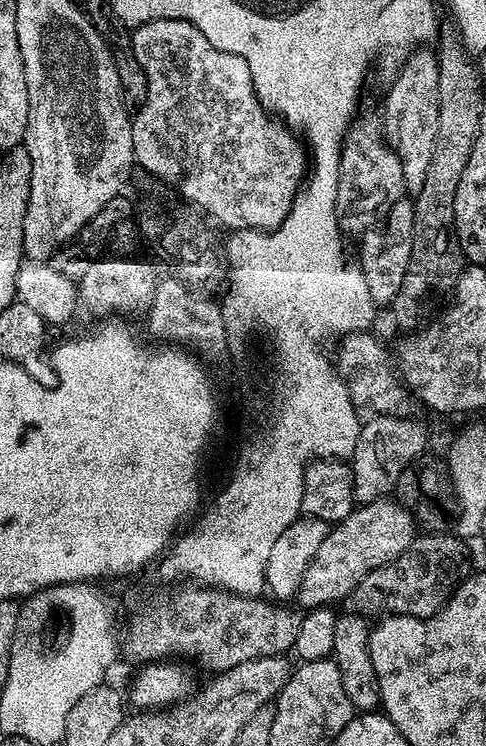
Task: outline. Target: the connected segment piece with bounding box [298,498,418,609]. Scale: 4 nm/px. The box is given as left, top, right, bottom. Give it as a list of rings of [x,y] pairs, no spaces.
[[[385,498],[353,507],[348,517],[329,531],[322,546],[318,546],[318,554],[314,554],[314,558],[308,563],[308,569],[302,578],[298,600],[304,603],[305,609],[332,606],[335,605],[335,600],[347,601],[349,594],[358,586],[358,582],[362,582],[362,578],[366,578],[366,574],[370,574],[370,570],[378,570],[378,566],[386,566],[386,562],[394,562],[394,558],[402,555],[417,535],[416,521],[395,499]]]

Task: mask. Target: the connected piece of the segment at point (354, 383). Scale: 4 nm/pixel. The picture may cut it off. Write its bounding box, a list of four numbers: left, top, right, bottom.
[334,331,410,415]

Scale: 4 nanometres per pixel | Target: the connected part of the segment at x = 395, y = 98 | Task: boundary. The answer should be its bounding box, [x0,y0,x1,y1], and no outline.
[382,46,438,193]

